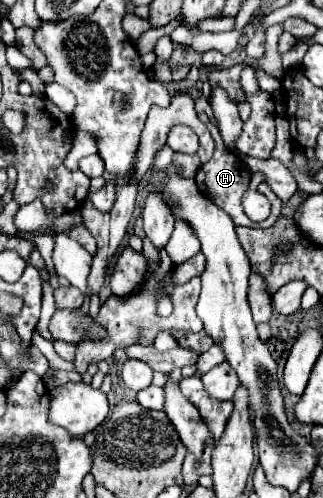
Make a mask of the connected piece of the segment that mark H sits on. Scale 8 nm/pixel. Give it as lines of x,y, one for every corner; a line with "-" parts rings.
208,120
208,130
210,130
210,134
212,134
212,138
214,138
214,142
216,142
216,148
214,148
214,156
212,156
212,160
210,162
206,162
206,164
202,164
200,168
198,168
198,172
196,172
196,184
198,184
198,190
206,196
206,198
210,198
220,210
224,210
232,220
234,220
234,224
238,224
238,226
256,226
256,228
268,228
268,226
272,226
274,222
276,222
276,218
280,216
280,208
282,208
282,200
266,186
266,184
262,184
262,194
270,200
270,206
272,206
272,212
270,212
270,216
264,220
264,222
252,222
248,216
246,216
246,212
244,212
244,208
242,208
242,196
244,196
244,192
248,190
248,184
250,184
250,170
248,170
248,166
240,160
240,158
236,158
234,154
230,154
228,152
228,148
224,146
224,142
222,142
222,136
220,136
220,132
218,132
218,128

